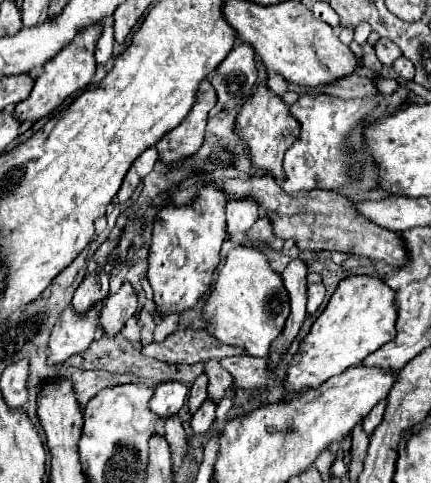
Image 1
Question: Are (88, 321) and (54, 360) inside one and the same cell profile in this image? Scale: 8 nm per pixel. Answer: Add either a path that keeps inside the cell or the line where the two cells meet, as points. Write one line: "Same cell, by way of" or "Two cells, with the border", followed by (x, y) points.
Same cell, by way of (72, 340)

